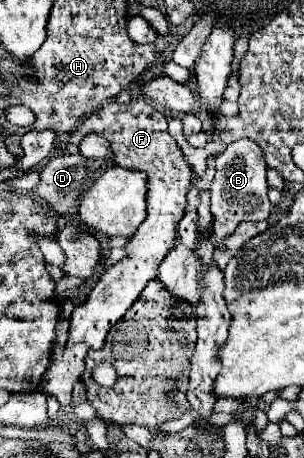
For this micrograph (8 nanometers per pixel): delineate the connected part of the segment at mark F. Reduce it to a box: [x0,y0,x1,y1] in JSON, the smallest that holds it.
[42,97,192,407]

